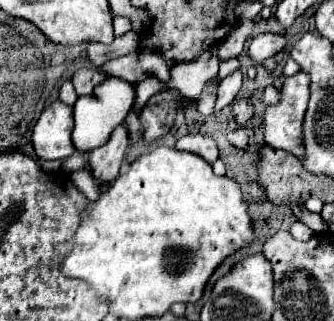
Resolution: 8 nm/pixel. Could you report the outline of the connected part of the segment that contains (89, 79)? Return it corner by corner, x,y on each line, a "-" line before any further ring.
81,68
79,72
75,72
73,76
73,88
77,92
77,96
85,96
85,94
91,94
93,88
97,84
101,84
105,80
105,74
97,68

